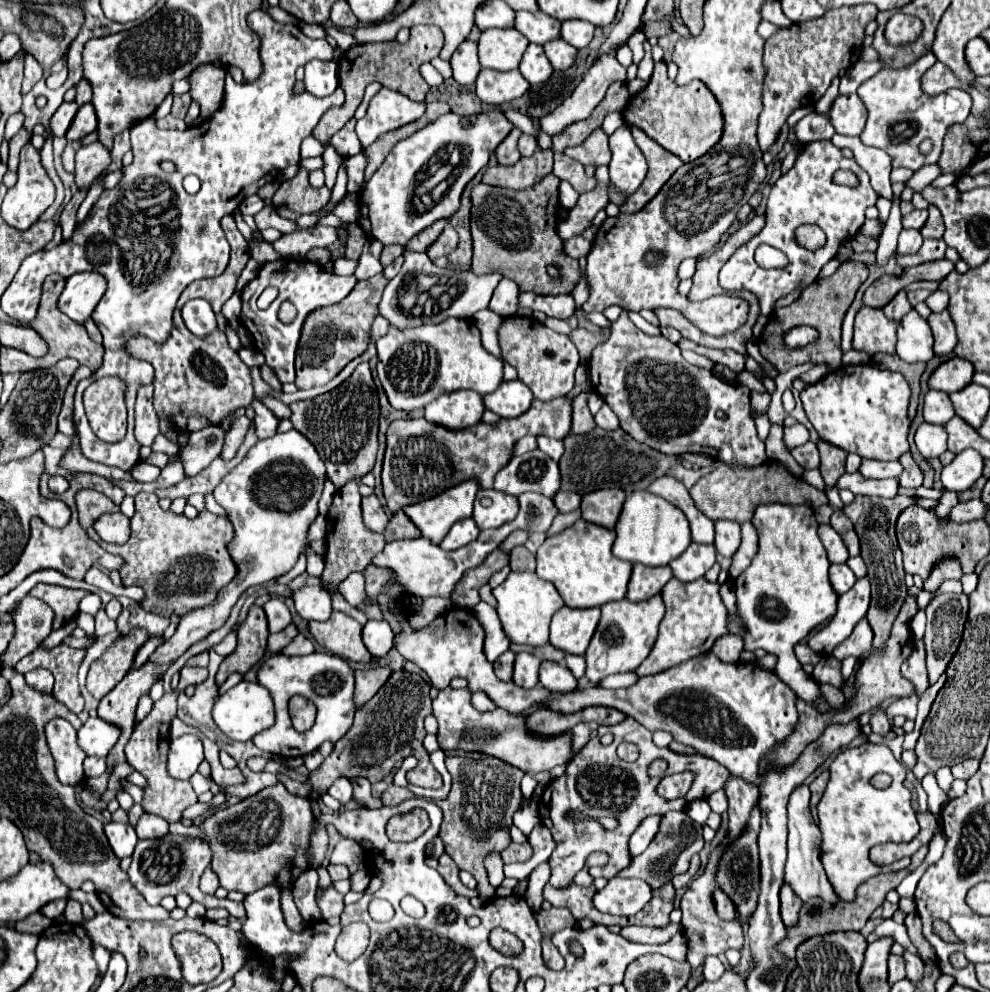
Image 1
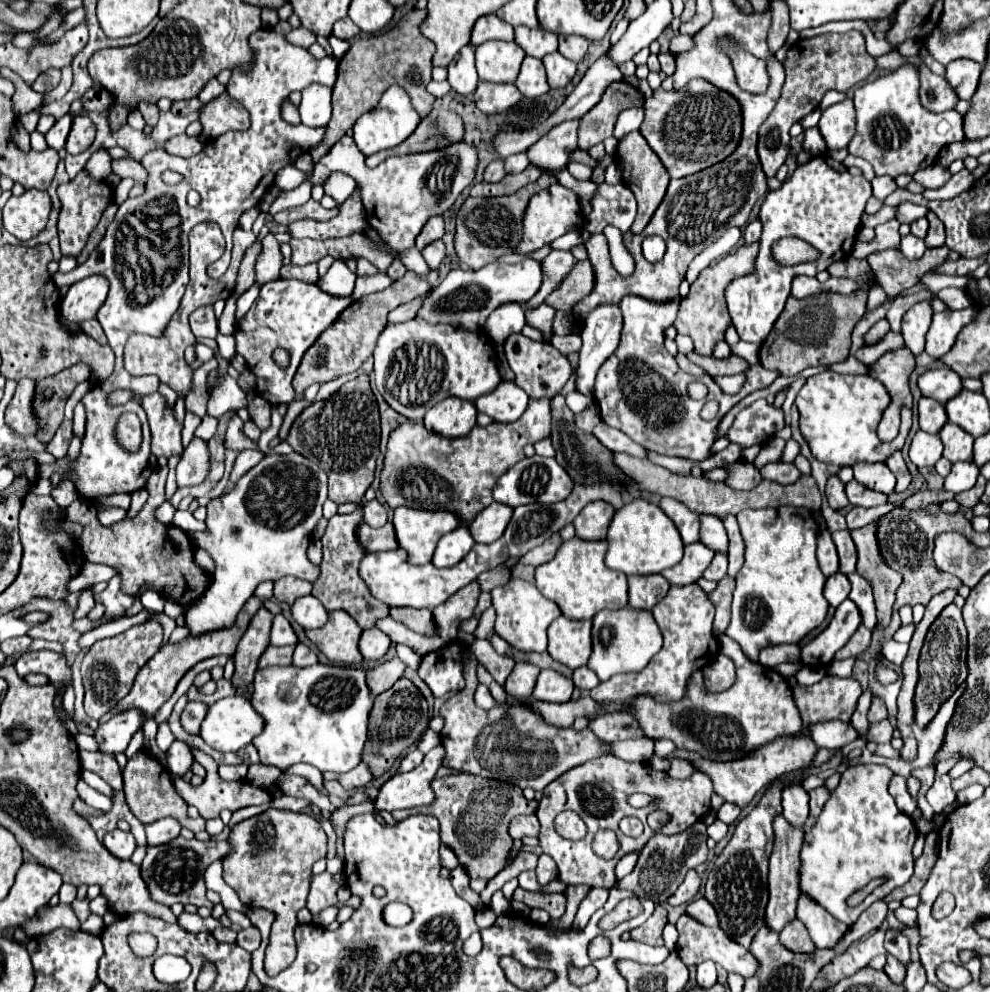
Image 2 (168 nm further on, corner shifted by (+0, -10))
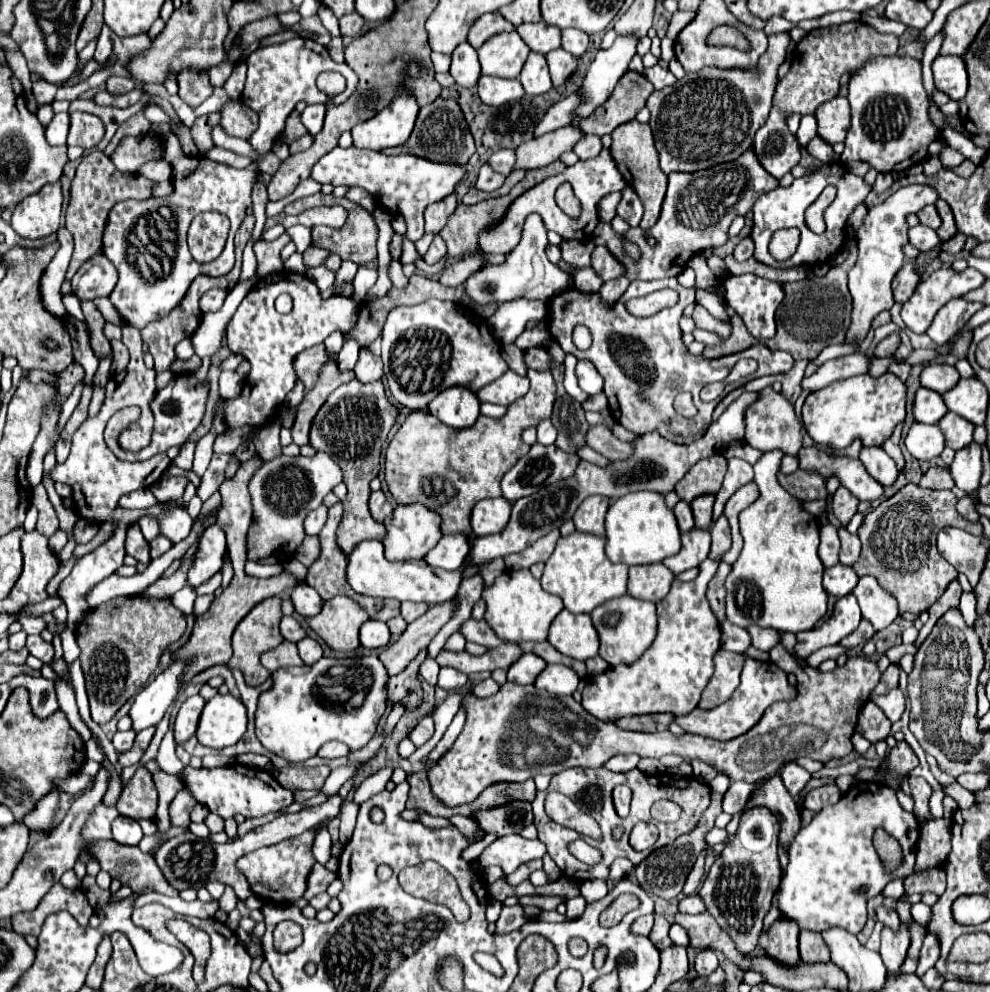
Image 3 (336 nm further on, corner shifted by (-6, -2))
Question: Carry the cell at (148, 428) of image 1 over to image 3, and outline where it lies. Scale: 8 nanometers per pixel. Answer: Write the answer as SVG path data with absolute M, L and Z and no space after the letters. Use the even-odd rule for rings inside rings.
M185 372L185 374L177 374L165 390L159 390L155 394L155 398L151 400L151 410L155 414L155 430L153 430L153 442L143 448L139 454L125 454L121 448L115 450L113 454L119 460L127 460L127 462L137 462L137 460L149 460L153 454L159 452L167 452L171 446L181 446L187 442L187 438L197 430L197 426L203 420L205 414L205 402L209 396L209 382L199 382L195 372Z

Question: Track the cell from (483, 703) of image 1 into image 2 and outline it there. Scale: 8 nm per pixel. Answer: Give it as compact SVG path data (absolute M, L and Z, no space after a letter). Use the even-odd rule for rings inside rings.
M479 684L479 686L477 686L477 690L475 690L475 704L477 704L479 708L483 708L483 710L491 710L491 708L497 704L485 684Z

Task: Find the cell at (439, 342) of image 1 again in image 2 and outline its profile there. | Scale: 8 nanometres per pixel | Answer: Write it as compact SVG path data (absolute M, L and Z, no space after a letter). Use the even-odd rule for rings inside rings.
M421 320L387 324L373 358L379 394L395 412L415 422L423 420L429 408L449 396L473 402L493 392L501 382L491 340L483 330L463 330L449 324L431 326Z

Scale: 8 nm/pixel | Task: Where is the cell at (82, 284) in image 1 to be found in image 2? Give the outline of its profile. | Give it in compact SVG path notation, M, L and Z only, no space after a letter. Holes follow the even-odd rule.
M87 276L85 280L75 282L61 302L61 318L73 324L95 318L107 298L107 290L109 282L103 276Z

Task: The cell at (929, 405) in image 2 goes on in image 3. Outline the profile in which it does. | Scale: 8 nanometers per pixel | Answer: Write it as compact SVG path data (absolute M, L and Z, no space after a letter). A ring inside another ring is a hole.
M919 388L913 400L913 418L915 422L923 424L937 424L941 416L947 414L947 406L941 398L941 394L929 390L929 388Z

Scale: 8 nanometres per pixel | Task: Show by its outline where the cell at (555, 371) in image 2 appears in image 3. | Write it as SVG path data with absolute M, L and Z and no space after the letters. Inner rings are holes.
M529 348L525 350L525 362L529 368L541 368L541 370L549 370L549 352L541 350L541 348Z

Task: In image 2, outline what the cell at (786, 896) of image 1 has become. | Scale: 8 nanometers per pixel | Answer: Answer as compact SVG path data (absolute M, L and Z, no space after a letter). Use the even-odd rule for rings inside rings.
M797 918L781 930L779 938L781 938L783 946L787 946L789 950L795 950L795 952L811 952L815 948L815 944L811 942L811 938L807 934L807 928Z

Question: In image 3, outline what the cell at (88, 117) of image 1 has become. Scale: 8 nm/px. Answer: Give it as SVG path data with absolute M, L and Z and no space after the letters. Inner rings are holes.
M71 112L69 116L71 116L71 128L67 136L67 146L95 148L105 134L103 122L99 118L93 118L93 114Z

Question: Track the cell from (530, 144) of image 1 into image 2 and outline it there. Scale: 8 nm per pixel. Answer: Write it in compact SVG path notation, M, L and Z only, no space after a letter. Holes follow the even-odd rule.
M525 152L513 154L513 156L509 156L509 158L503 160L503 162L505 162L505 166L507 166L507 174L519 174L519 172L523 172L523 170L529 166L529 158L527 158Z

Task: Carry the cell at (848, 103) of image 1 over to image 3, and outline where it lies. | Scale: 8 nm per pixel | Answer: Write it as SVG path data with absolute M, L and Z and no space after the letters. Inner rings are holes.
M837 96L815 110L817 118L817 136L827 144L843 142L849 130L849 102L843 96Z

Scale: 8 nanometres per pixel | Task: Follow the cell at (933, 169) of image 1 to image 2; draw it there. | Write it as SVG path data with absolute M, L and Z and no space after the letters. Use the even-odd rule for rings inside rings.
M941 164L917 170L913 174L913 180L919 182L923 188L941 188L949 178L951 178L951 172L945 170Z

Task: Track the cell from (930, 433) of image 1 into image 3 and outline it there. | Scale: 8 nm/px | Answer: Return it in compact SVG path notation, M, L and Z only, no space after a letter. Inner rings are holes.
M913 424L911 430L905 436L905 448L909 450L911 456L917 460L933 460L937 458L943 448L943 432L939 426L927 426L927 424Z

